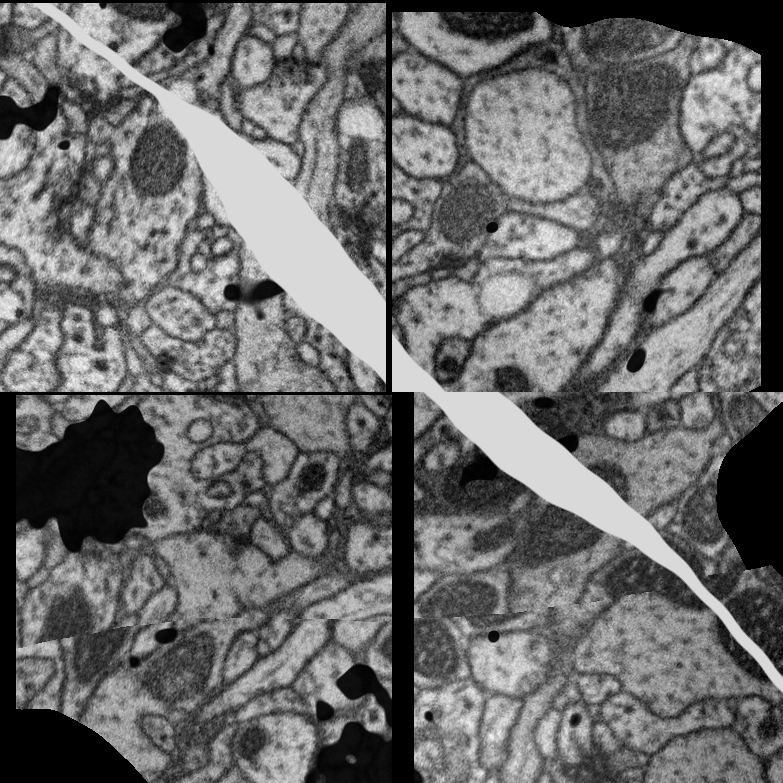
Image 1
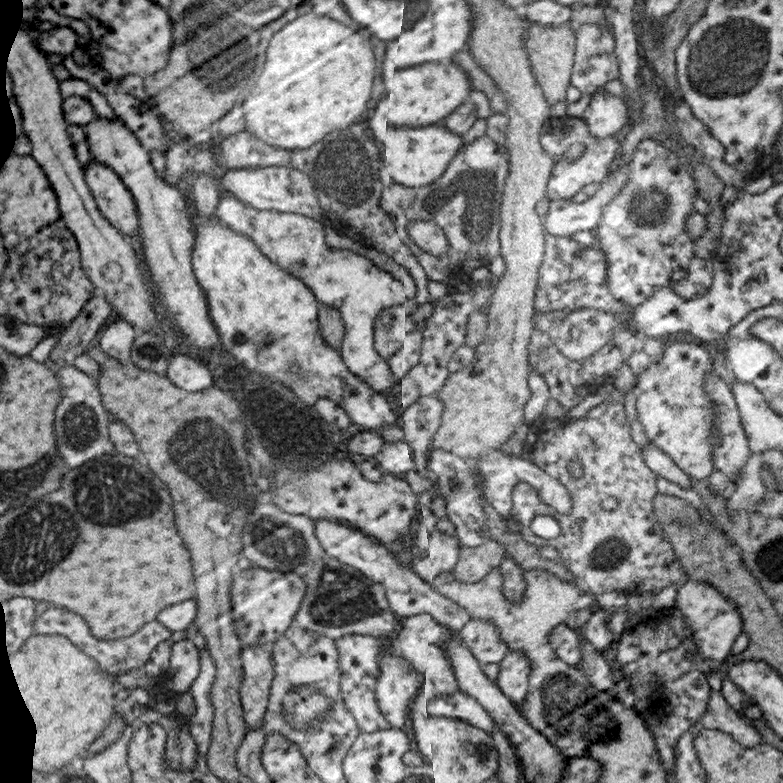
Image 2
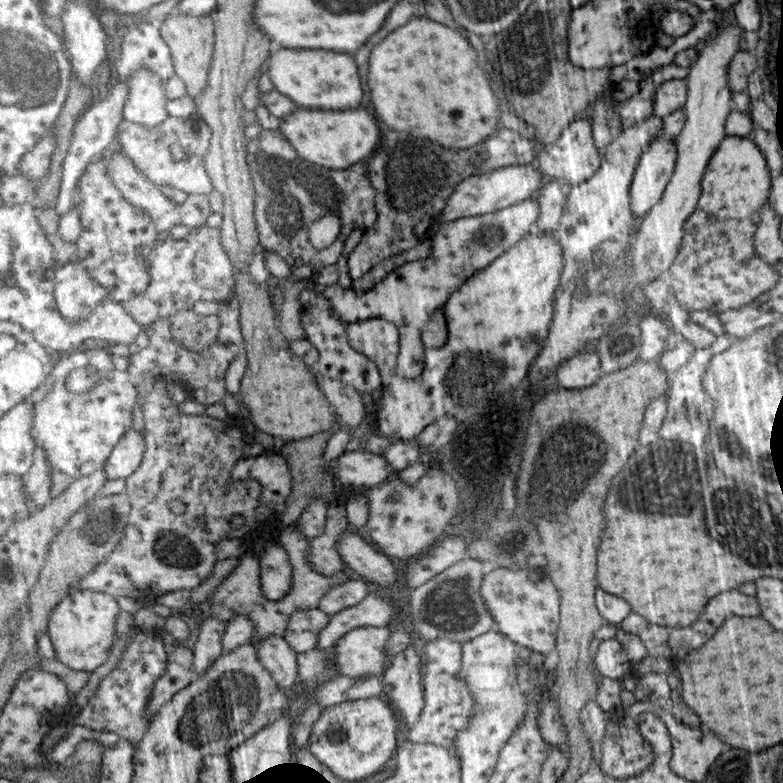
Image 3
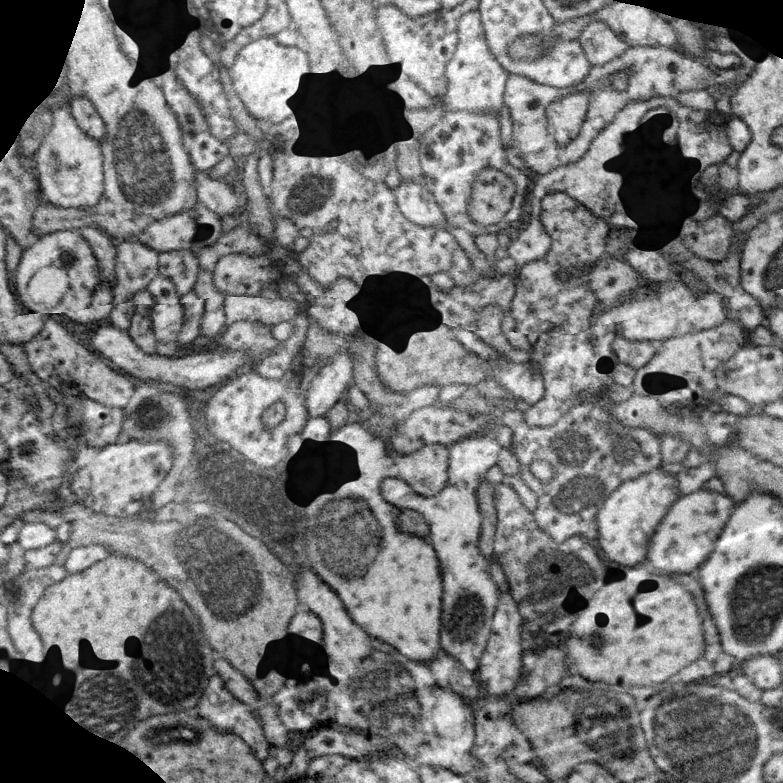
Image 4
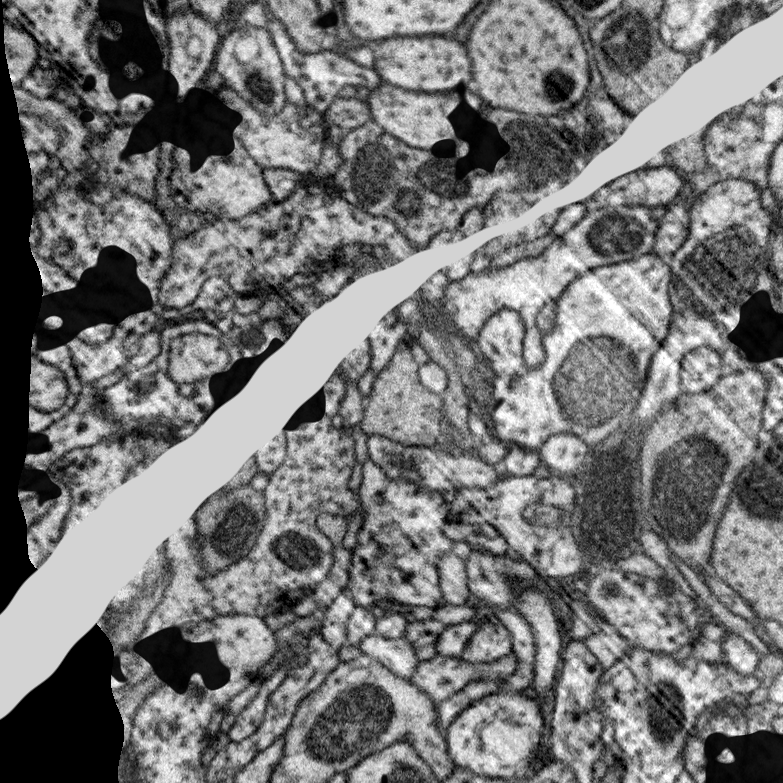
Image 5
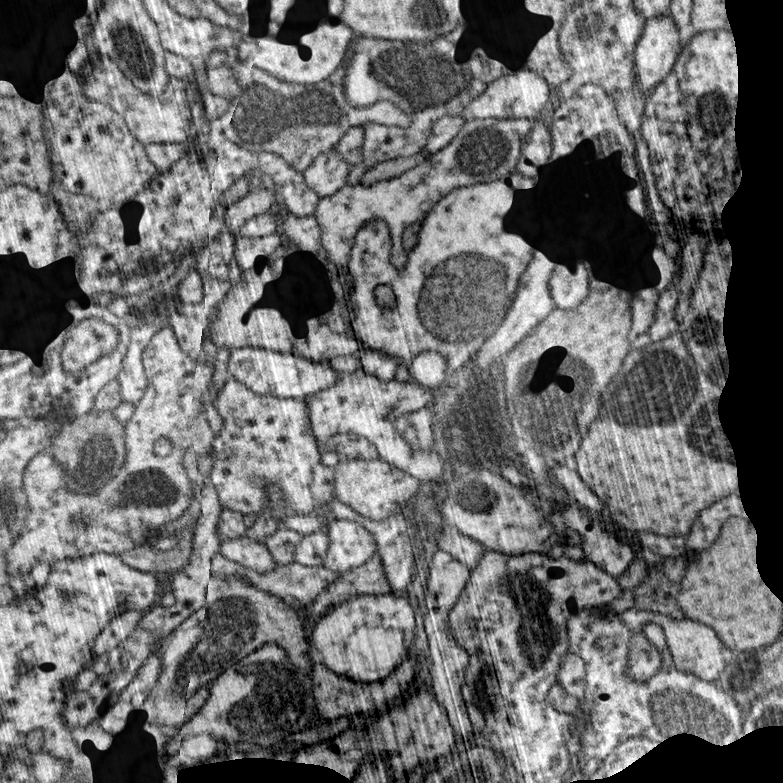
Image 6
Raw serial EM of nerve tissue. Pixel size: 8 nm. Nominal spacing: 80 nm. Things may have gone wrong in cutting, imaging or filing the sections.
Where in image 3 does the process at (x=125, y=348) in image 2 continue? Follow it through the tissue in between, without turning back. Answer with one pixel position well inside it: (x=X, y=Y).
(x=654, y=331)

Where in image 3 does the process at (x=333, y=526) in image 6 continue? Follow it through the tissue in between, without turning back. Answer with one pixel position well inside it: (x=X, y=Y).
(x=361, y=654)

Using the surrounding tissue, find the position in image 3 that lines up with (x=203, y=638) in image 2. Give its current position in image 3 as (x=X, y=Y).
(x=589, y=634)

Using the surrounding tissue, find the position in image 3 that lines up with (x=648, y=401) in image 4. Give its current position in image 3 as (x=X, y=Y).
(x=215, y=173)

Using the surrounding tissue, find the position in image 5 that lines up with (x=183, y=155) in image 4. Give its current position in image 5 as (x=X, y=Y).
(x=328, y=686)

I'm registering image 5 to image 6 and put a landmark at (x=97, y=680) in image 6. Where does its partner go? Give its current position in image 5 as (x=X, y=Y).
(x=236, y=744)

